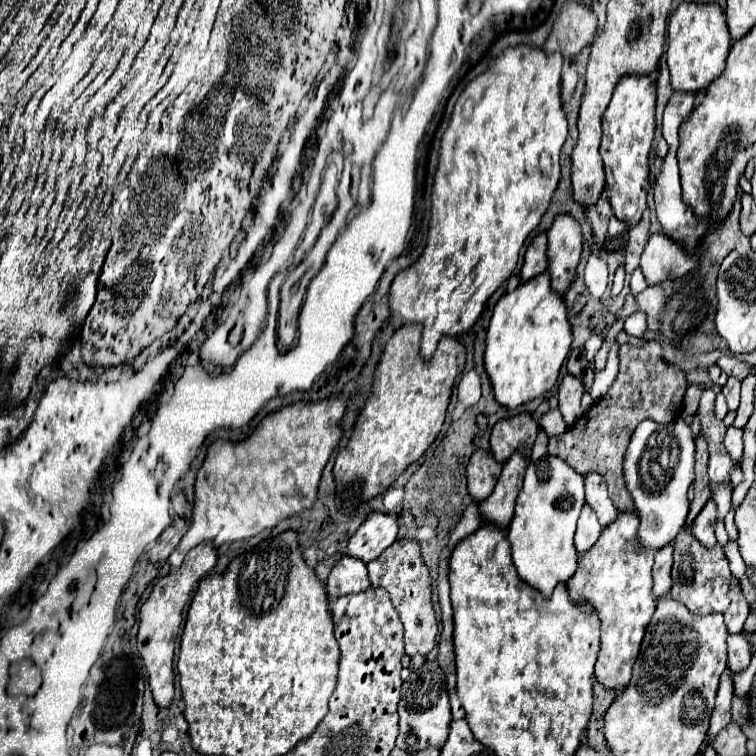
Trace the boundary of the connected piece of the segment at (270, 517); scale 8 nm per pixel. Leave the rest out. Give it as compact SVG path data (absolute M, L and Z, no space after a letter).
M344 394L318 400L318 402L298 402L268 414L260 422L256 432L238 444L216 440L210 446L202 468L198 470L196 488L194 488L196 500L192 508L192 524L190 524L190 530L180 540L178 548L168 558L170 568L178 570L182 566L184 556L202 542L210 542L214 544L214 548L220 548L222 544L228 544L228 542L246 540L260 534L262 530L274 528L280 520L288 516L294 516L294 514L300 514L302 510L312 508L322 470L342 436L338 424L346 410L346 402L348 402L348 396Z

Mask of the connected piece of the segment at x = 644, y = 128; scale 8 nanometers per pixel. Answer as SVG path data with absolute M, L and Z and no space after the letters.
M626 74L616 84L610 106L602 118L602 146L606 184L610 188L610 204L614 214L626 224L638 224L646 210L648 196L648 156L654 140L656 84L646 74Z

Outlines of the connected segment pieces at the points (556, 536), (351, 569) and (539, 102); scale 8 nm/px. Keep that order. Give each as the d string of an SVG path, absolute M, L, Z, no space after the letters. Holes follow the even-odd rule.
M544 456L532 462L524 474L524 488L516 500L514 520L508 528L512 560L518 576L526 584L538 588L544 596L552 596L558 582L568 582L576 572L578 552L574 548L574 532L580 510L584 506L584 482L562 458Z
M344 556L332 568L332 572L330 572L328 580L326 580L326 586L328 586L328 594L330 594L332 602L338 600L340 596L360 594L366 588L370 588L368 568L366 568L366 564L362 560Z
M514 46L514 48L508 48L504 50L496 60L494 64L482 72L478 78L474 78L466 88L464 92L460 94L458 102L456 102L456 108L454 108L454 116L448 124L448 130L444 132L442 136L442 142L440 142L440 158L438 158L438 168L436 168L436 174L434 174L434 188L432 188L432 216L430 216L430 226L428 226L428 242L426 242L426 248L422 252L422 256L412 264L408 266L406 270L398 272L392 286L390 286L390 294L388 294L388 306L390 306L390 314L392 316L398 316L400 314L400 320L402 324L412 324L412 322L418 322L422 324L422 342L420 342L420 356L422 358L430 358L440 342L440 338L444 336L450 336L450 338L460 338L462 334L466 334L474 324L476 320L480 318L482 310L484 310L484 304L486 300L498 290L498 286L510 278L512 270L516 268L516 262L518 262L518 252L520 248L524 246L526 238L530 236L530 232L538 226L542 214L546 212L548 204L550 204L550 198L556 190L556 184L560 180L560 166L558 166L558 154L560 154L560 148L566 140L566 116L562 112L562 100L560 100L560 70L562 70L562 54L560 52L554 52L554 54L544 54L542 48L536 48L536 46ZM472 100L472 114L468 120L462 118L462 106ZM542 152L548 152L550 158L552 158L552 172L548 176L542 174L540 170L540 154Z

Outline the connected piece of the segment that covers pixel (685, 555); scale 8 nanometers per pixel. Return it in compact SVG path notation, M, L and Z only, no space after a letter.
M682 530L674 538L674 566L672 566L672 590L670 598L682 602L690 612L706 616L706 614L722 614L726 620L728 634L740 634L744 620L750 612L750 606L742 594L740 582L732 576L728 568L728 560L724 552L714 548L704 548L688 530Z

